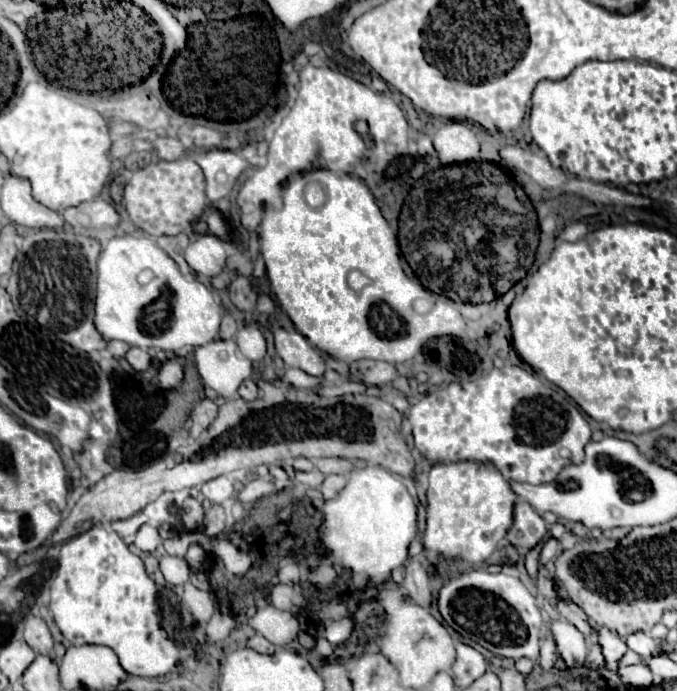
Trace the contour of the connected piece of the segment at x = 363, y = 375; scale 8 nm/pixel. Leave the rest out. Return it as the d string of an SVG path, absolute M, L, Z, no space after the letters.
M358 360L350 364L350 374L358 382L372 384L372 386L384 386L390 384L396 378L396 370L388 362L376 362L376 360Z

